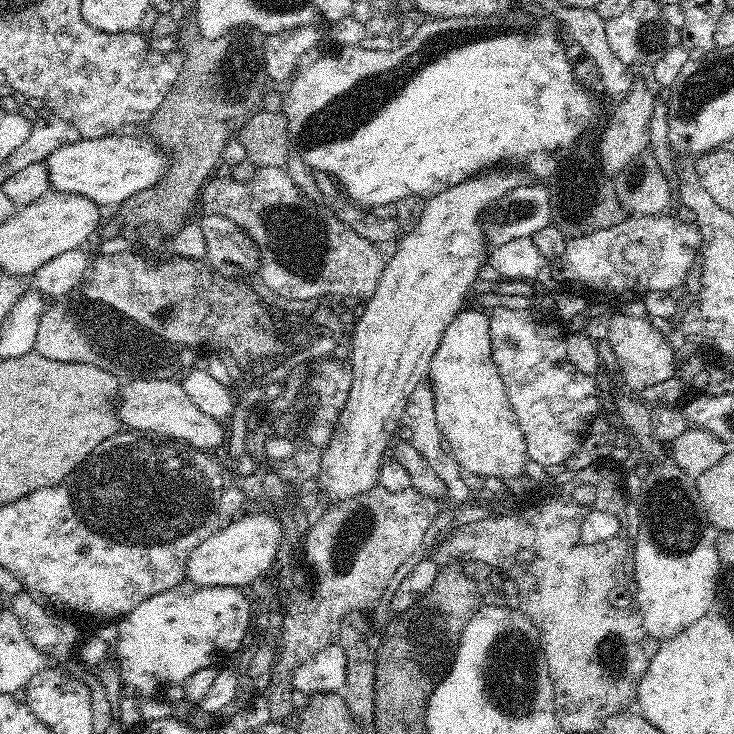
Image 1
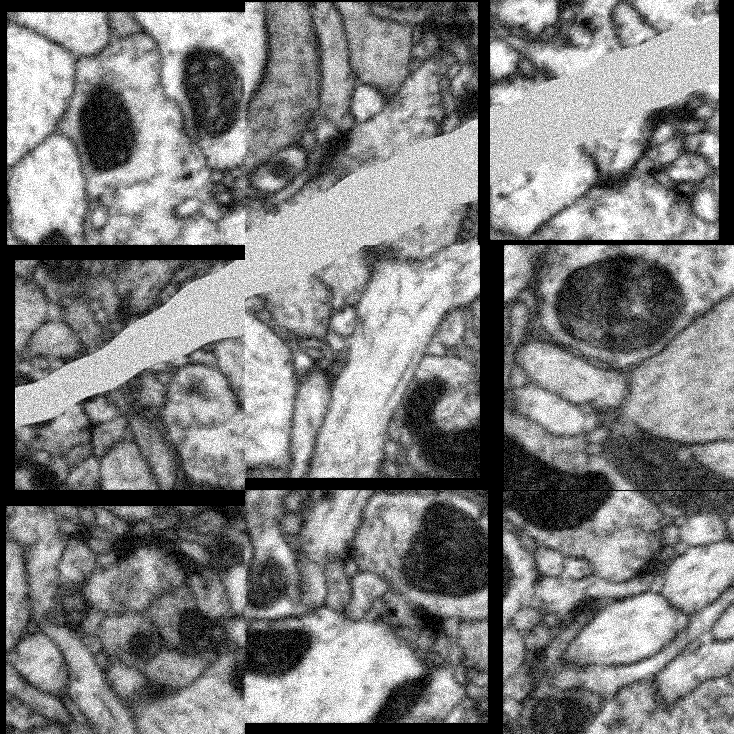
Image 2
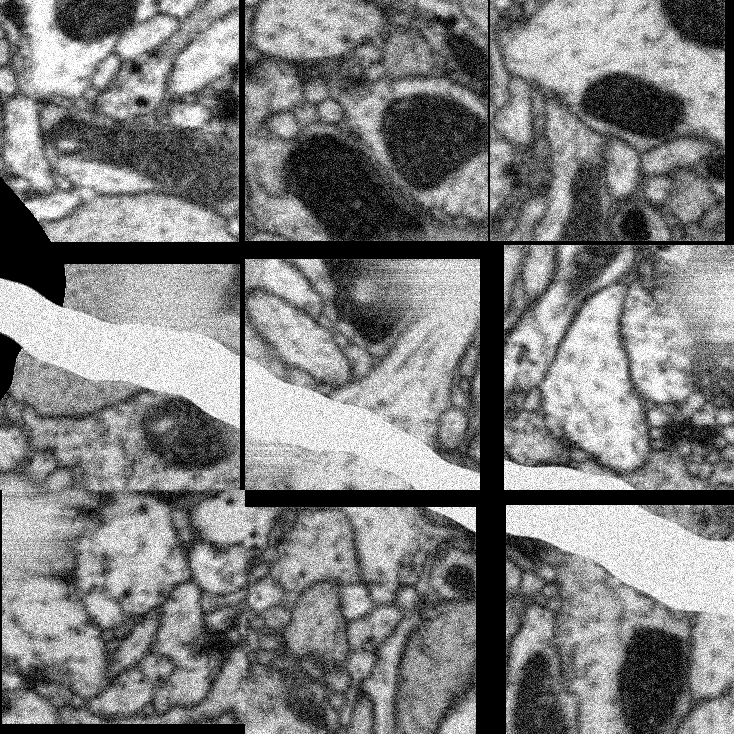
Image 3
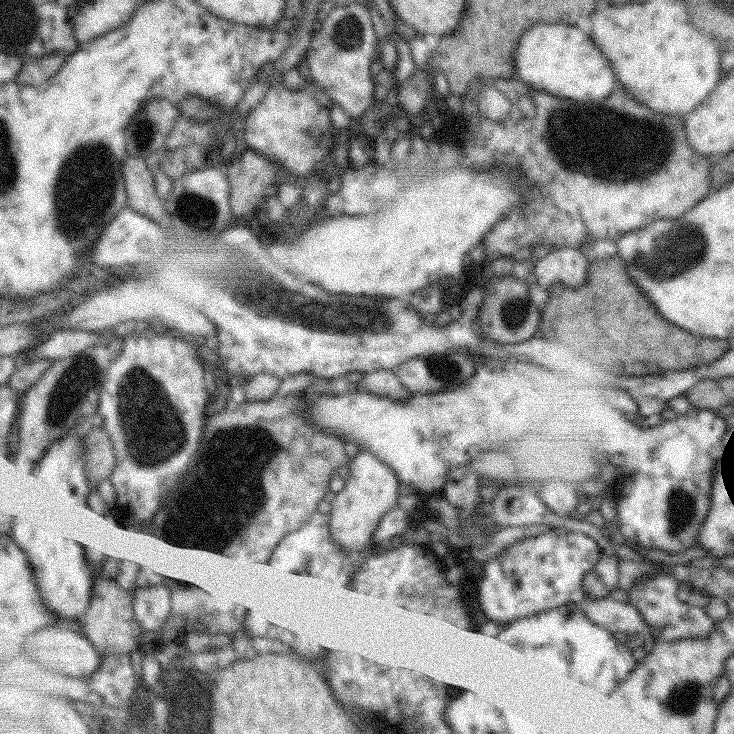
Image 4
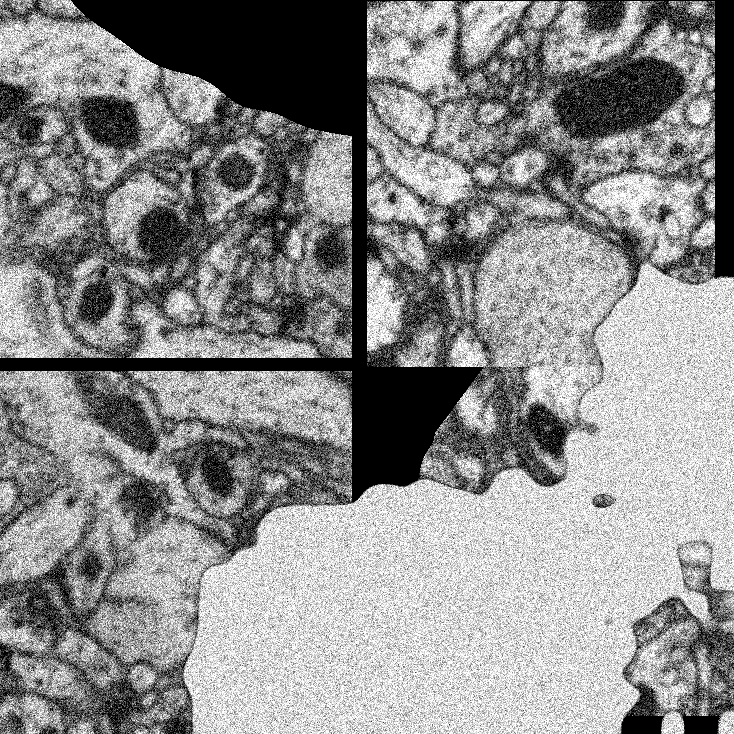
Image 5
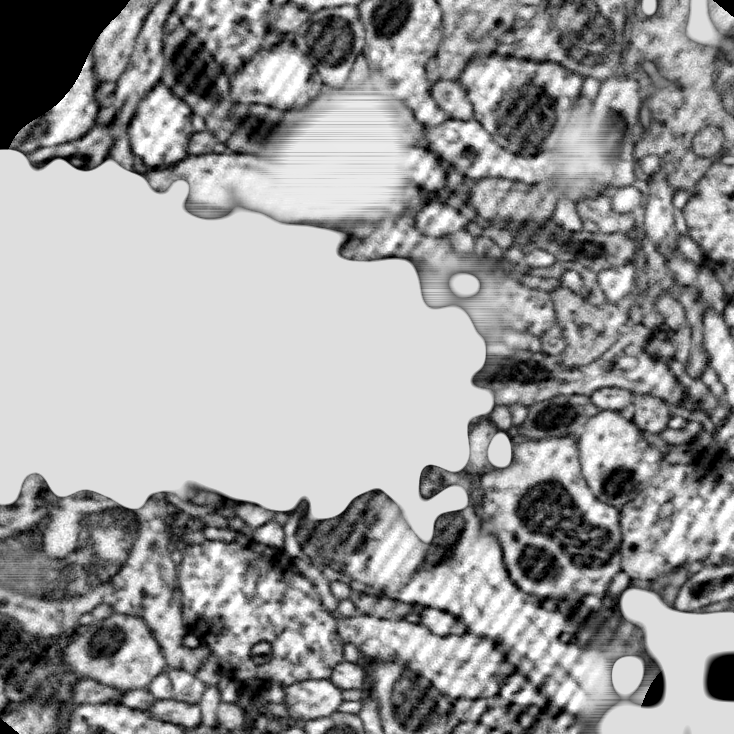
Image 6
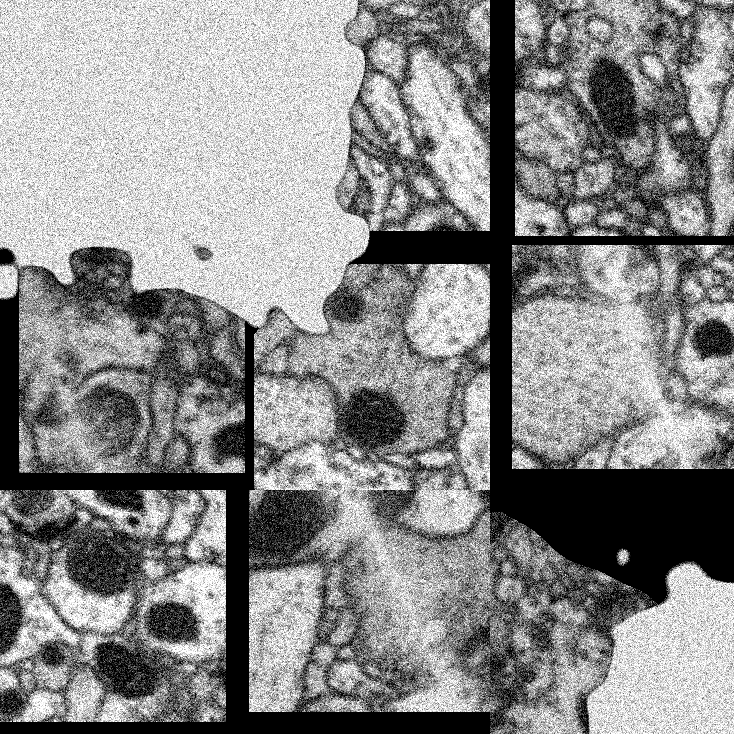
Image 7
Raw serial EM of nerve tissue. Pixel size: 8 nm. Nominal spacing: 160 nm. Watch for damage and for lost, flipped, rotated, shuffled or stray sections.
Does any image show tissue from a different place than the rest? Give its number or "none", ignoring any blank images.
6

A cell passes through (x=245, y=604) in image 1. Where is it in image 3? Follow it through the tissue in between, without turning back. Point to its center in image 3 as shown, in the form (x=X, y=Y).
(x=239, y=515)

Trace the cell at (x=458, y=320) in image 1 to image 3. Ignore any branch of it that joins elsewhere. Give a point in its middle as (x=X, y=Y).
(x=587, y=388)

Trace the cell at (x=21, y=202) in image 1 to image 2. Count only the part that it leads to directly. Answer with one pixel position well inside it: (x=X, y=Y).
(x=732, y=623)

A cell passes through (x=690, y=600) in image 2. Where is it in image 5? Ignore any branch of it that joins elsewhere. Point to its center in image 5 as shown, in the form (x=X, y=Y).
(x=403, y=110)

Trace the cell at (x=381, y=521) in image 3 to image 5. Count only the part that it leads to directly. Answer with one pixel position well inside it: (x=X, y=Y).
(x=178, y=565)

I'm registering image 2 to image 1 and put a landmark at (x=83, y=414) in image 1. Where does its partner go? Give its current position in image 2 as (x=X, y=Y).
(x=681, y=387)

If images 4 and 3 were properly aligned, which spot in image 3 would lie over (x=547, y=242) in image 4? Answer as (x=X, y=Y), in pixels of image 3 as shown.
(x=566, y=629)

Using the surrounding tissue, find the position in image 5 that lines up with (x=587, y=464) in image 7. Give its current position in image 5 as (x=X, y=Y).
(x=467, y=308)

